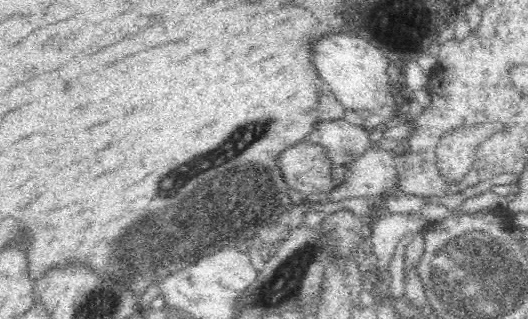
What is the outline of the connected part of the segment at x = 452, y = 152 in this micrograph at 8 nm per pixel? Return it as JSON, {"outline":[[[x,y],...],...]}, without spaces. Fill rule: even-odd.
{"outline":[[[499,123],[461,126],[447,132],[436,146],[438,174],[446,182],[457,184],[467,176],[475,162],[477,147],[500,129]]]}

